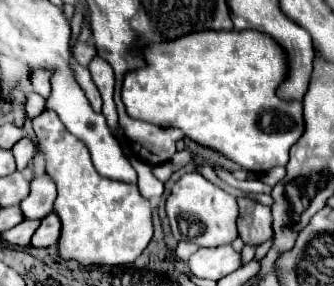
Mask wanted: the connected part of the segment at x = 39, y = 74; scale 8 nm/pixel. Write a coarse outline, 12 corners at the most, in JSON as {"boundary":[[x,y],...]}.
{"boundary":[[33,69],[31,89],[43,99],[51,95],[49,71]]}

